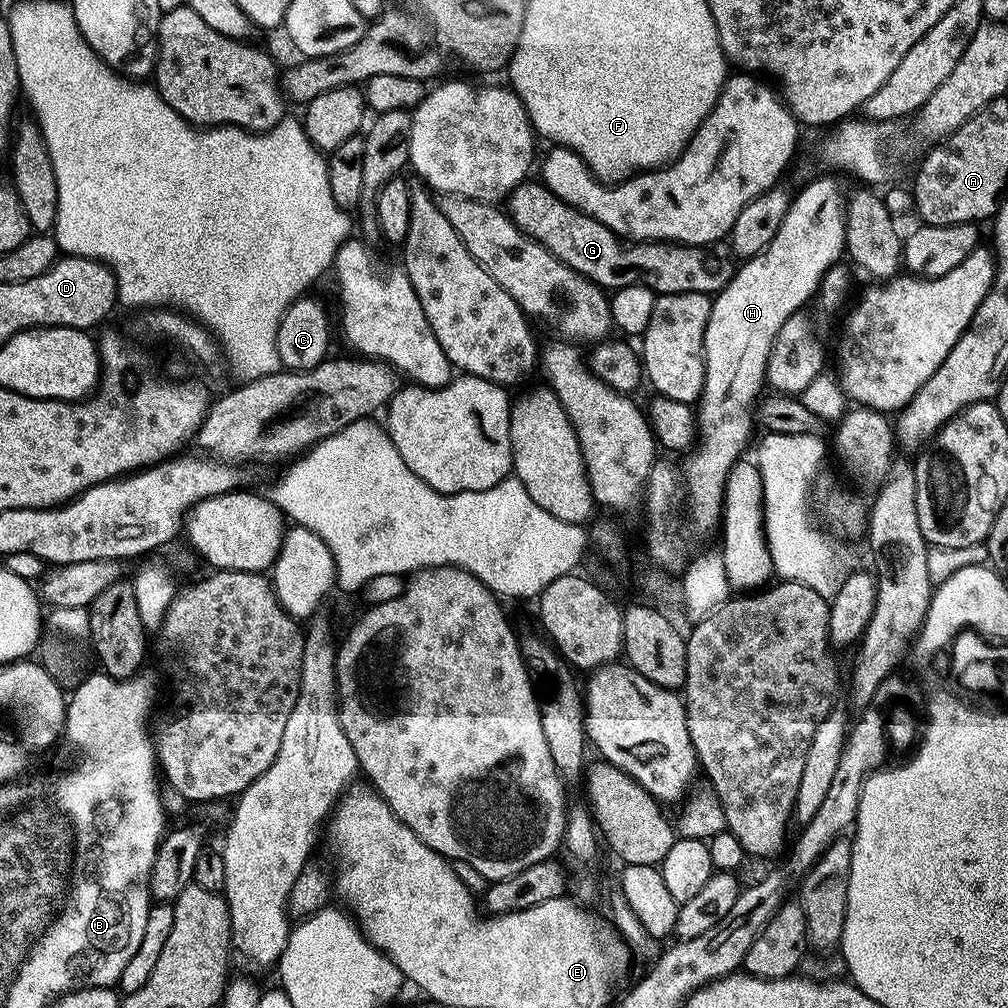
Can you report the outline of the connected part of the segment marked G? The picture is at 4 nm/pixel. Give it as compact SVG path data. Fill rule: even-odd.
M543 182L535 183L519 184L510 193L506 208L513 223L531 240L536 240L555 254L563 264L605 290L641 284L661 296L683 292L715 294L732 280L734 257L727 243L701 246L696 242L677 244L626 240L611 232L602 222L562 202L562 198L553 194Z

